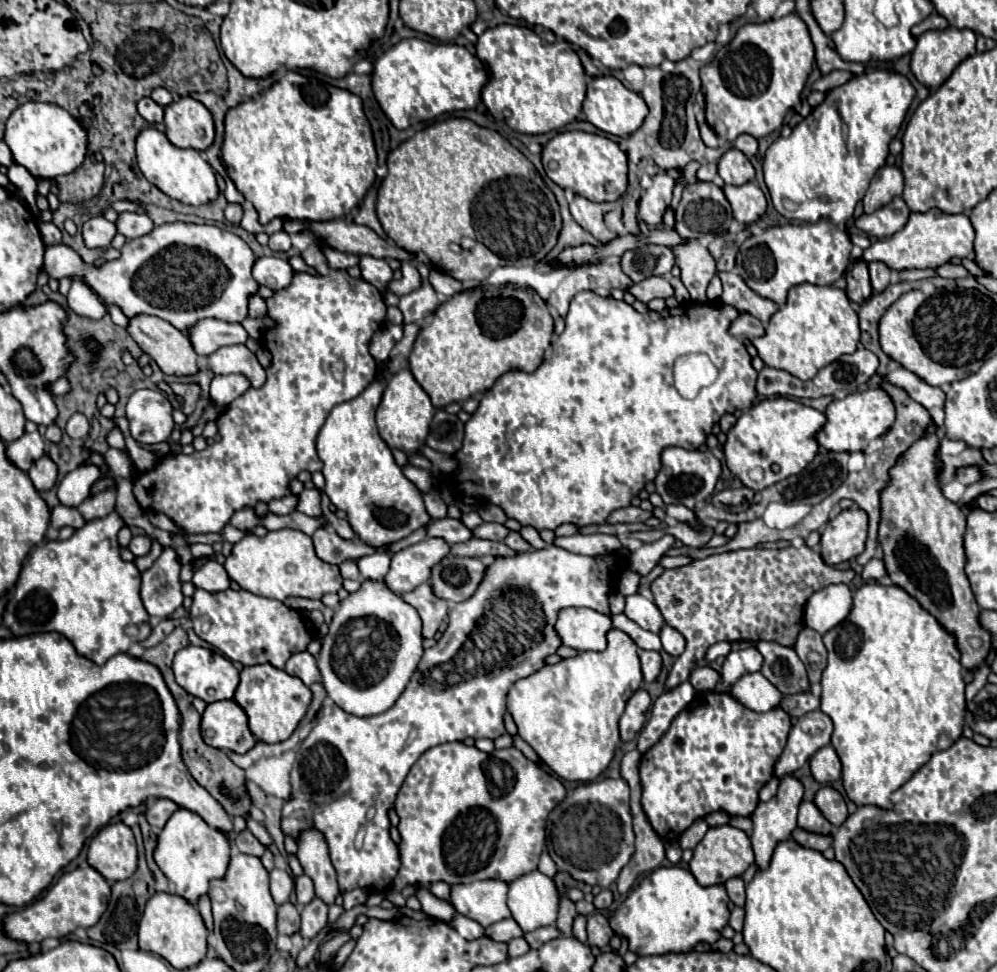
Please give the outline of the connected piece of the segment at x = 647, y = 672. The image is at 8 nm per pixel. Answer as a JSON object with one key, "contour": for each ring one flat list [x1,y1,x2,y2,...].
{"contour":[[639,651,639,659,641,659,641,671,643,671,643,679,647,683,655,681,655,677,661,671,661,655,657,651]]}

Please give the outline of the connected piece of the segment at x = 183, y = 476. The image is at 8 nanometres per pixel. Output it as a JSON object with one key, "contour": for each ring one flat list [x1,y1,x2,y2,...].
{"contour":[[313,245,309,249,305,249,301,253,301,257,305,259,307,265,315,267,319,271,321,277,313,277,313,275,307,275,307,273,295,273,295,281,287,287,287,289,281,289,279,293,275,293,271,299,267,299,267,307,269,307,269,317,273,317,277,321,277,327,275,329,269,329,263,333,261,337,261,343,271,351,273,355,273,361,271,361,271,369,267,369,267,383,261,387,261,389,249,389,247,393,243,393,239,399,235,399,233,403,229,403,227,407,227,413,221,413,219,415,219,441,207,445,207,449,203,451,197,451,193,455,183,455,179,453,177,457,163,457,159,459,159,463,155,465,155,469,151,469,149,473,141,473,135,483,133,483,133,495,135,499,139,501,139,505,143,509,151,509,151,511,161,511,165,513,167,517,171,517,175,521,175,525,179,525,183,531,187,533,219,533,233,511,237,509,243,509,245,505,255,505,255,501,271,501,273,497,279,499,283,495,289,495,289,481,293,477,297,477,299,471,321,471,323,465,319,465,319,457,315,457,315,437,319,433,319,429,323,427,323,417,327,417,327,413,339,403,339,401,347,401,347,397,355,397,355,393,359,393,359,389,363,389,363,385,367,385,367,381,371,381,371,377,375,377,375,359,369,355,369,341,373,337,373,333,377,329,383,327,385,323,385,313,387,313,387,307,383,303,383,295,377,287,373,285,367,285,367,281,363,279,353,279,351,275,347,275,347,271,335,271,335,269,327,269,327,263,323,261,323,255,319,253,319,249]]}

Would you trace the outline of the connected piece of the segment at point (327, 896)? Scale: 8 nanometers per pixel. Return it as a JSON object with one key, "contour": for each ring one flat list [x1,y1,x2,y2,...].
{"contour":[[305,829,297,837,297,859,315,883,315,895,323,899,327,905,335,901,339,895,339,883,335,879,335,869,331,865,329,847,321,831]]}

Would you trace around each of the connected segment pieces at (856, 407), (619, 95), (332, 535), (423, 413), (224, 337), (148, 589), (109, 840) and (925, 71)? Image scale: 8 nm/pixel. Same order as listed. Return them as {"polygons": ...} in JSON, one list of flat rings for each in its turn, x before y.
{"polygons":[[[875,387,851,393,841,401,831,401,831,405,825,409,825,415,827,423,817,437,819,445,823,445,827,451,853,453,853,451,863,451,869,445,869,441,889,431,889,427,895,421,895,405,881,387]],[[601,75,601,77,595,77,587,85,587,95,583,101,583,113,585,113,587,121,593,123,597,129,611,133,611,135,617,135,617,137,627,137,635,129,639,129,639,125,647,117,649,109,647,109,643,97,639,93,623,87,623,83,611,75]],[[317,529,311,539,315,543,317,557,329,565,341,565,343,561,361,559,361,557,377,551,375,547,371,547,363,541,359,541,359,543,343,541,333,529]],[[409,367,397,371,389,377,387,389,383,391,381,405,377,409,377,427,381,437,391,449,401,449,407,453,417,453,419,447,425,445,429,423,435,415,435,407,431,405,429,395,421,389,421,385,415,381]],[[203,319,199,321,199,325,189,329,187,335,191,337,195,351,201,357,209,357,211,353,227,345,245,345,249,339,241,323,227,323,219,319]],[[165,547,151,569,143,573,141,599,151,617,169,617,183,603,179,563,173,547]],[[125,823,105,825,89,843,87,861,109,883,129,879,137,869,133,831]],[[947,27,943,31,927,31,917,39,917,45,911,55,911,71,919,83,929,89,937,89,953,73,953,69,969,55,975,53,975,33,971,29]]]}

